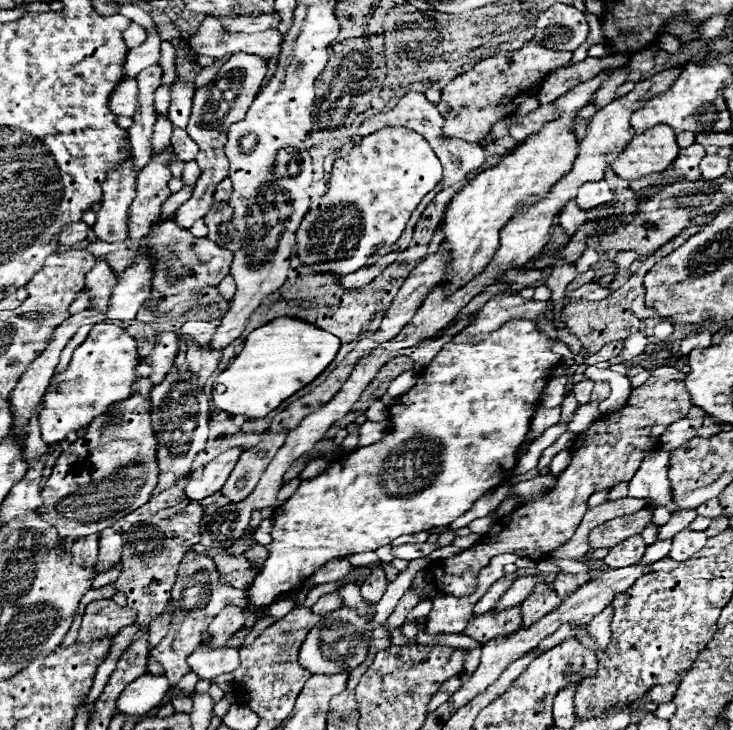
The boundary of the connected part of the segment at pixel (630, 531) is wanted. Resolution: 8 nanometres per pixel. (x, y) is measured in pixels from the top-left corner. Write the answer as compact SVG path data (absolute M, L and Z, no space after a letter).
M638 510L636 514L614 518L614 520L606 522L606 524L594 528L588 534L588 544L592 546L592 550L614 546L614 544L622 542L628 536L640 534L650 520L652 520L652 514L648 510Z

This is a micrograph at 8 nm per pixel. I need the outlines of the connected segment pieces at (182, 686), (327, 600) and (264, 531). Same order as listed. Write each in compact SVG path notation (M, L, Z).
M188 672L184 674L178 682L176 682L176 690L182 694L194 694L194 686L198 682L198 674L196 672Z
M336 592L324 594L324 596L320 596L318 602L312 606L312 612L314 612L314 614L328 614L328 612L340 608L340 602L342 602L342 600L340 600L340 596L338 596Z
M262 520L260 526L258 526L258 530L254 532L254 540L262 546L269 544L272 541L272 526L274 526L272 520Z

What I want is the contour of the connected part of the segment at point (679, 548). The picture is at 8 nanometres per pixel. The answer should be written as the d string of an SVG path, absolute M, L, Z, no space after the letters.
M684 528L680 532L674 534L672 538L672 550L670 550L670 556L674 560L688 560L694 552L698 552L704 542L706 542L706 532L696 532L696 530L690 530L690 528Z

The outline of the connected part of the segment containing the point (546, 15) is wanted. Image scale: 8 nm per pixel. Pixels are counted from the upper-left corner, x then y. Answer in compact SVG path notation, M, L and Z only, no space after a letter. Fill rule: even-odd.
M570 4L544 10L534 26L534 40L550 50L576 50L588 38L586 16Z

